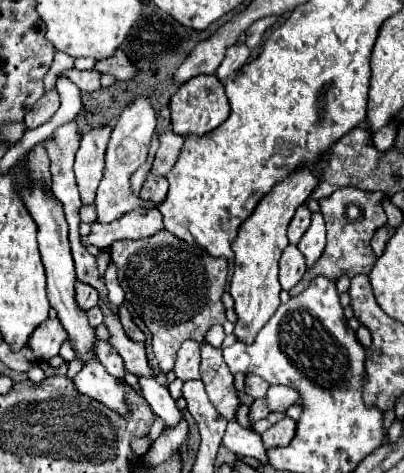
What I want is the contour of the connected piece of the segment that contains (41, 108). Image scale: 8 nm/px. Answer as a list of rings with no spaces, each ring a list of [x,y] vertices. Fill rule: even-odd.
[[[56,90],[46,92],[46,94],[32,106],[32,110],[26,114],[24,124],[26,124],[28,128],[38,128],[40,124],[48,122],[48,120],[54,116],[54,112],[58,110],[58,106],[60,106],[60,96],[58,96],[58,92],[56,92]]]

